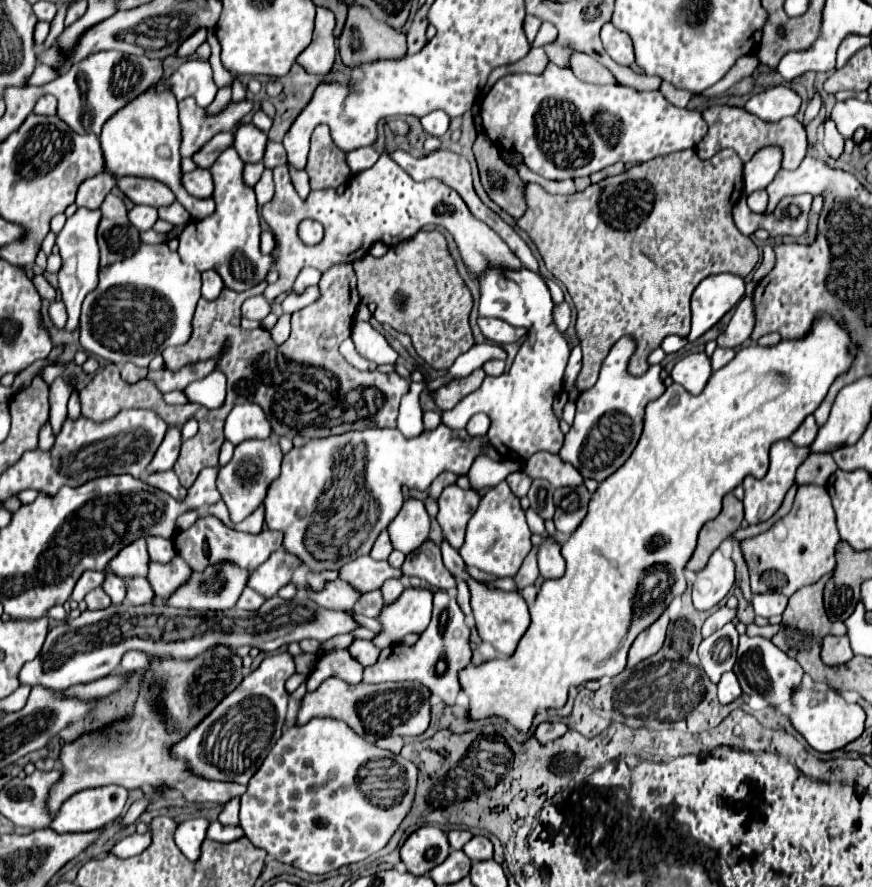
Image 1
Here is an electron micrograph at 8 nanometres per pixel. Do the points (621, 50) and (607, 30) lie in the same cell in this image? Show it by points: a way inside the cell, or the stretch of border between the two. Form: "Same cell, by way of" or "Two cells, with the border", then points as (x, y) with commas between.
Same cell, by way of (615, 39)

